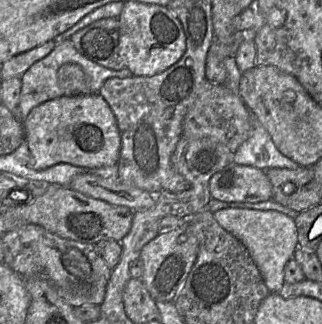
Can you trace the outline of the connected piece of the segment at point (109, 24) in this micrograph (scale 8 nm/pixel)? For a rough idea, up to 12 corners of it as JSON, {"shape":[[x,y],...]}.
{"shape":[[109,17],[76,31],[75,49],[112,70],[118,52],[119,21]]}

